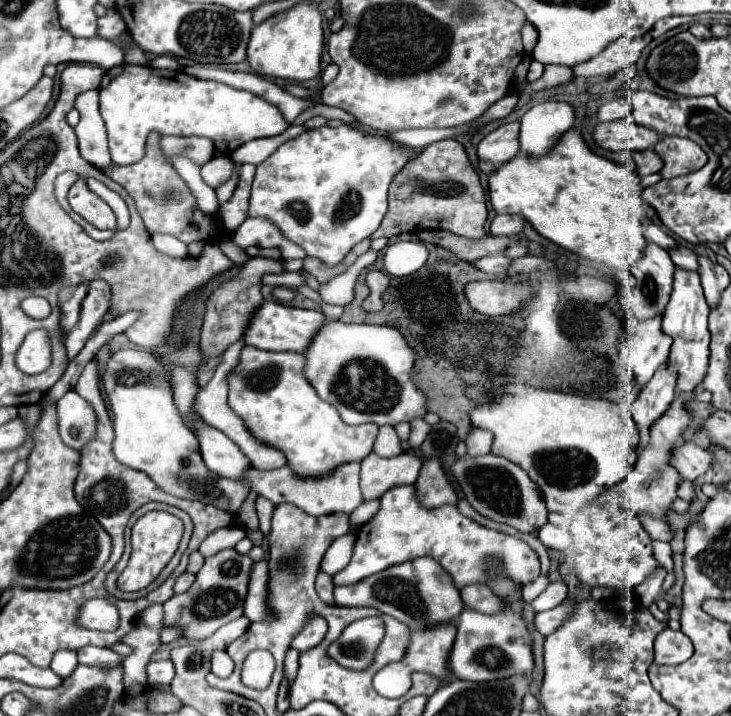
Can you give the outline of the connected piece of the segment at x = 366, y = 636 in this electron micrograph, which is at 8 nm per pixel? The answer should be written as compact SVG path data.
M356 620L328 648L328 654L344 668L366 670L374 662L384 630L378 620Z

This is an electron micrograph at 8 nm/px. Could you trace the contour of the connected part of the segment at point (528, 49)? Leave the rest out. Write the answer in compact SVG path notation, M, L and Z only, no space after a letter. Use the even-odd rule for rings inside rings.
M526 24L526 26L522 28L522 40L524 40L524 52L526 52L526 54L532 54L534 46L536 46L536 42L538 42L538 32L536 32L536 28L534 28L532 24Z

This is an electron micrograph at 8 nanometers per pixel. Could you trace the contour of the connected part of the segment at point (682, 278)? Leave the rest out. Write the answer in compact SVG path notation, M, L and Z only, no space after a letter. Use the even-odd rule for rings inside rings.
M676 268L670 302L662 314L662 330L666 330L666 334L670 334L674 338L668 362L670 362L670 368L678 370L676 392L696 390L706 376L708 356L710 356L710 350L708 350L708 344L710 344L708 312L710 312L710 308L706 306L706 300L702 294L700 274L684 270L684 268Z

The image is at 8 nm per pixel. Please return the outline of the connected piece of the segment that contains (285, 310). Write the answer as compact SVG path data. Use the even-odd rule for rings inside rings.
M268 300L258 308L258 314L254 314L254 318L244 334L244 340L246 340L246 344L250 344L254 348L262 348L262 350L270 350L270 352L300 352L300 354L304 354L326 320L328 318L318 310L302 310L302 308L284 306L280 302Z

